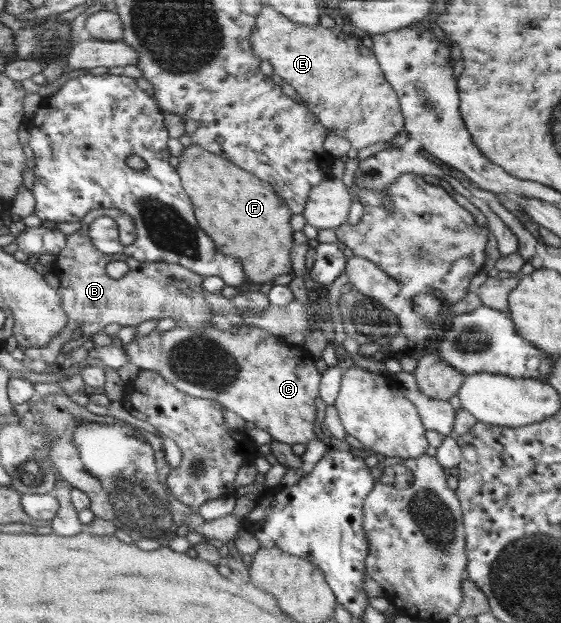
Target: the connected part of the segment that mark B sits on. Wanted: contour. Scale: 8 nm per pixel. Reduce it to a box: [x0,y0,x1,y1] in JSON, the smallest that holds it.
[25,208,213,363]

